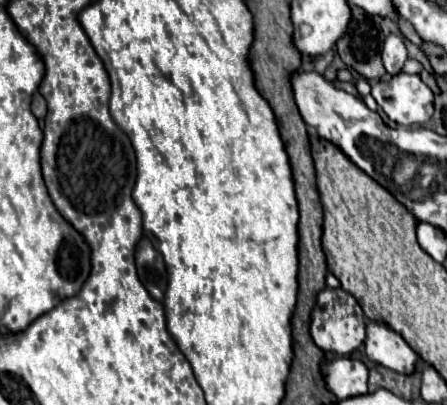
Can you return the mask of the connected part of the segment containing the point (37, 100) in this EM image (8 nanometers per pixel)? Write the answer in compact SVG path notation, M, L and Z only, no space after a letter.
M34 93L32 95L32 113L36 115L36 119L44 119L44 115L46 115L46 101L44 101L44 97L40 95L40 93Z

